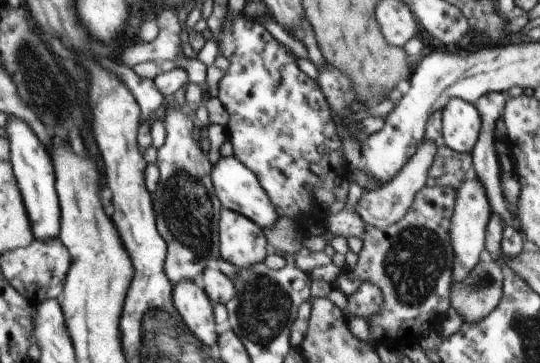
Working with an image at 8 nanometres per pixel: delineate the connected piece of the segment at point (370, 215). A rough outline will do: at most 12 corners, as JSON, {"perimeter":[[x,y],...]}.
{"perimeter":[[424,140],[393,180],[365,192],[357,214],[387,228],[426,186],[437,144]]}

